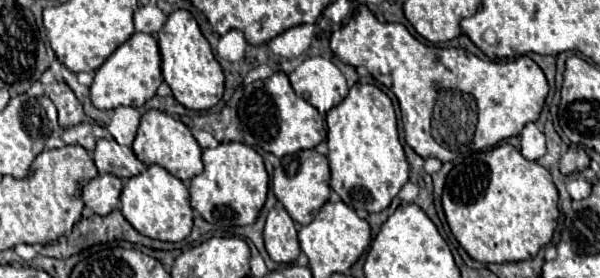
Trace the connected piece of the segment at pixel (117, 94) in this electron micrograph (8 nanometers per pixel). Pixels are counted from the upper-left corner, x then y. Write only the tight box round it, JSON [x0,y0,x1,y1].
[91,33,163,109]

